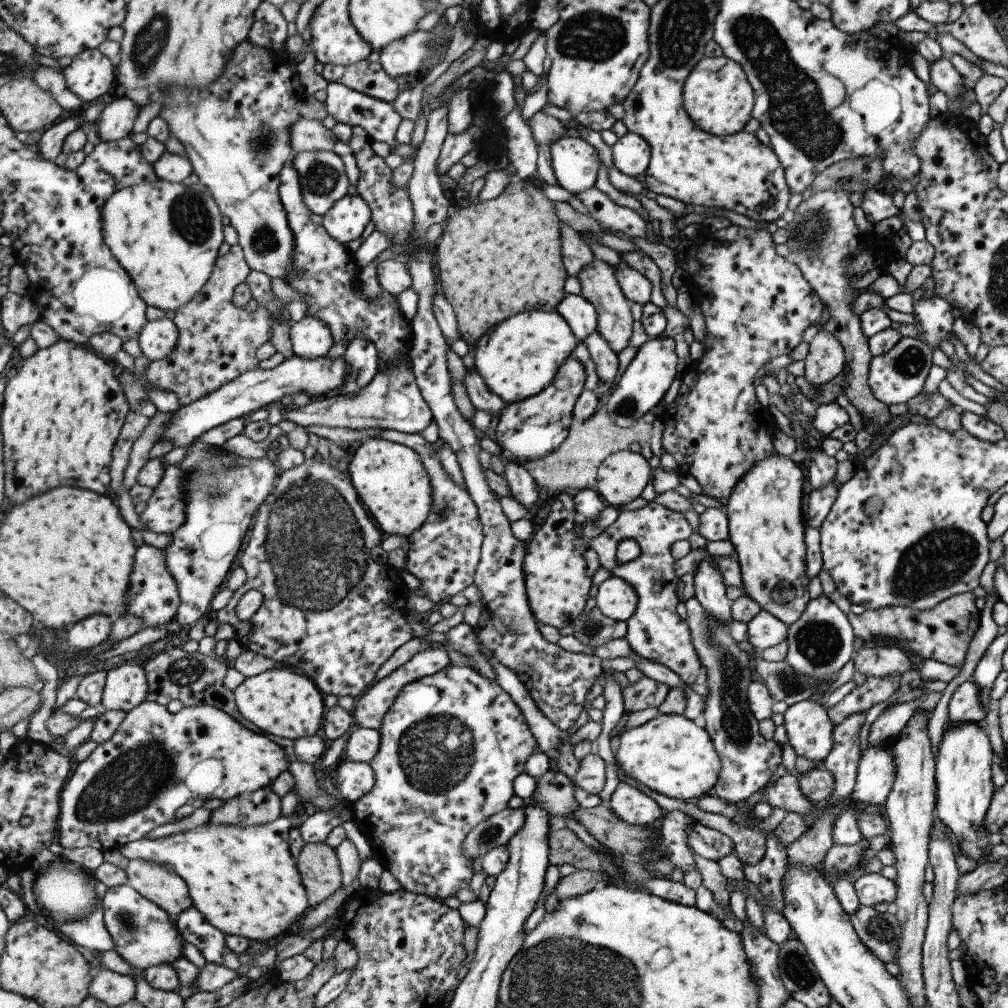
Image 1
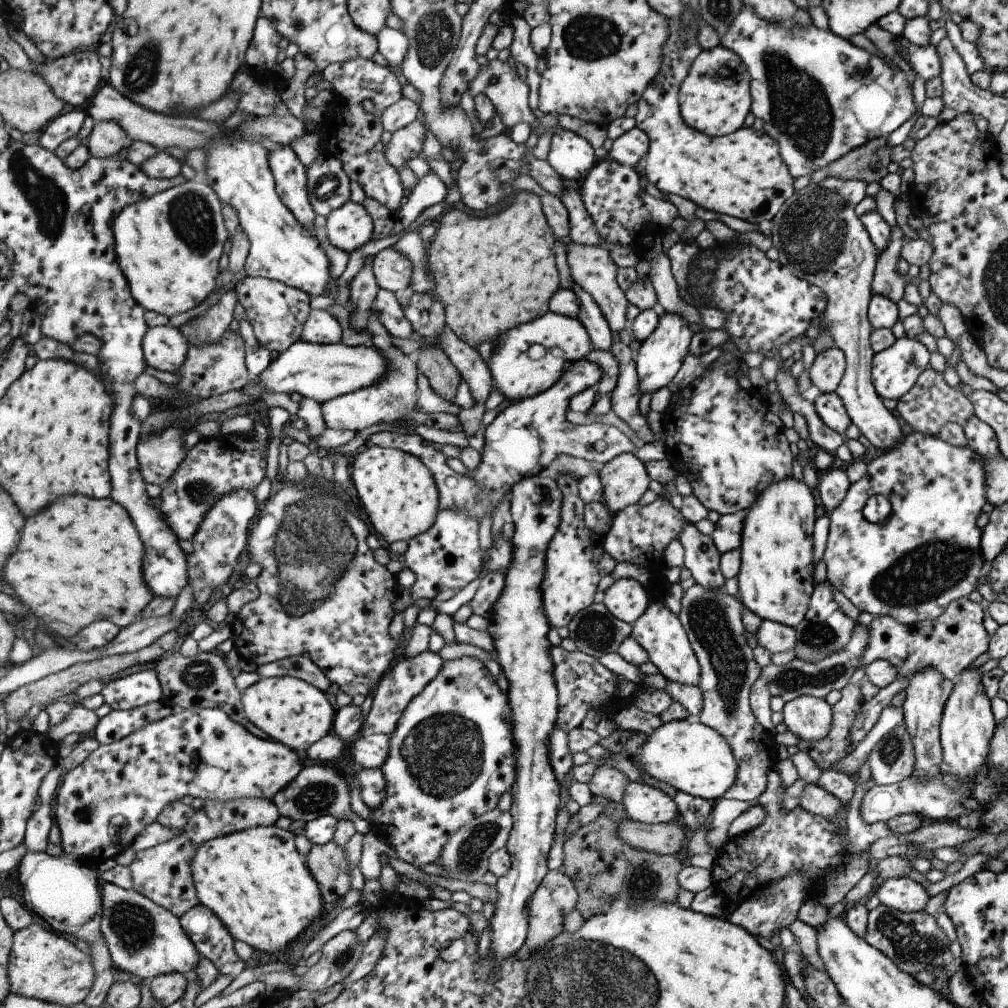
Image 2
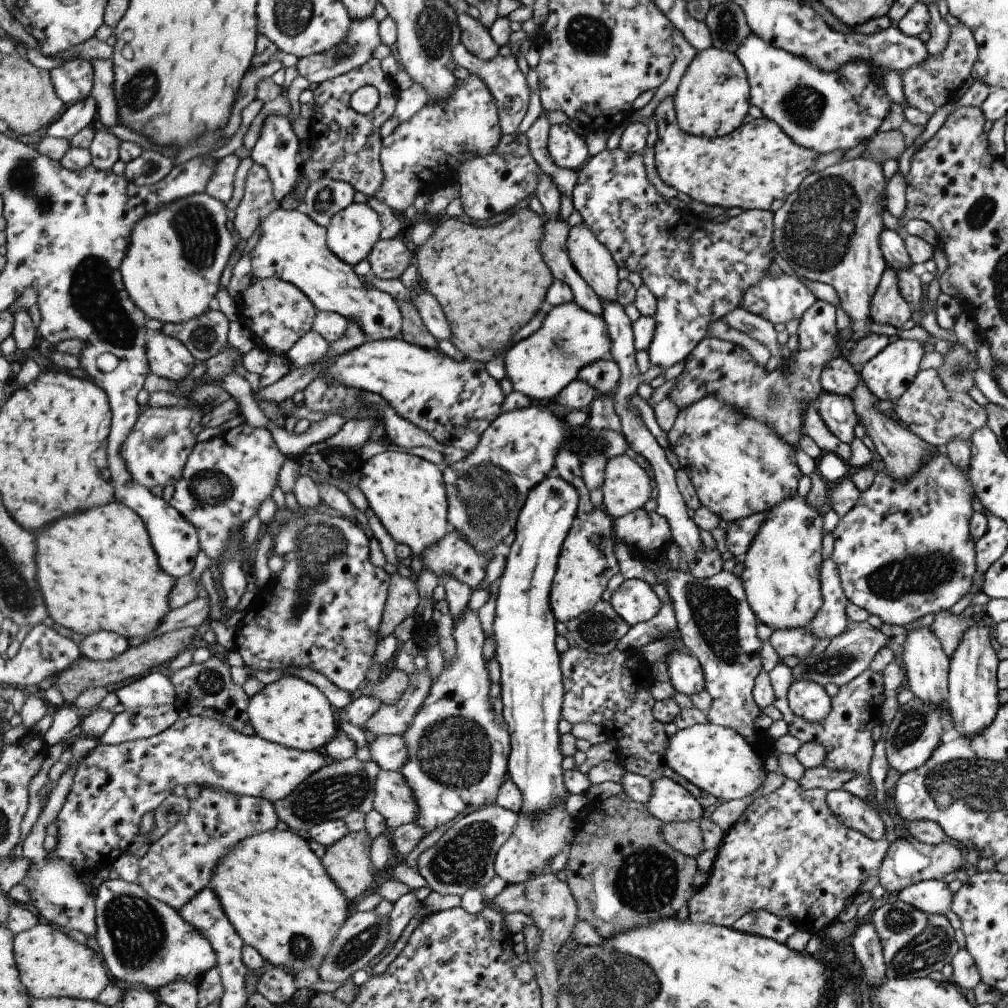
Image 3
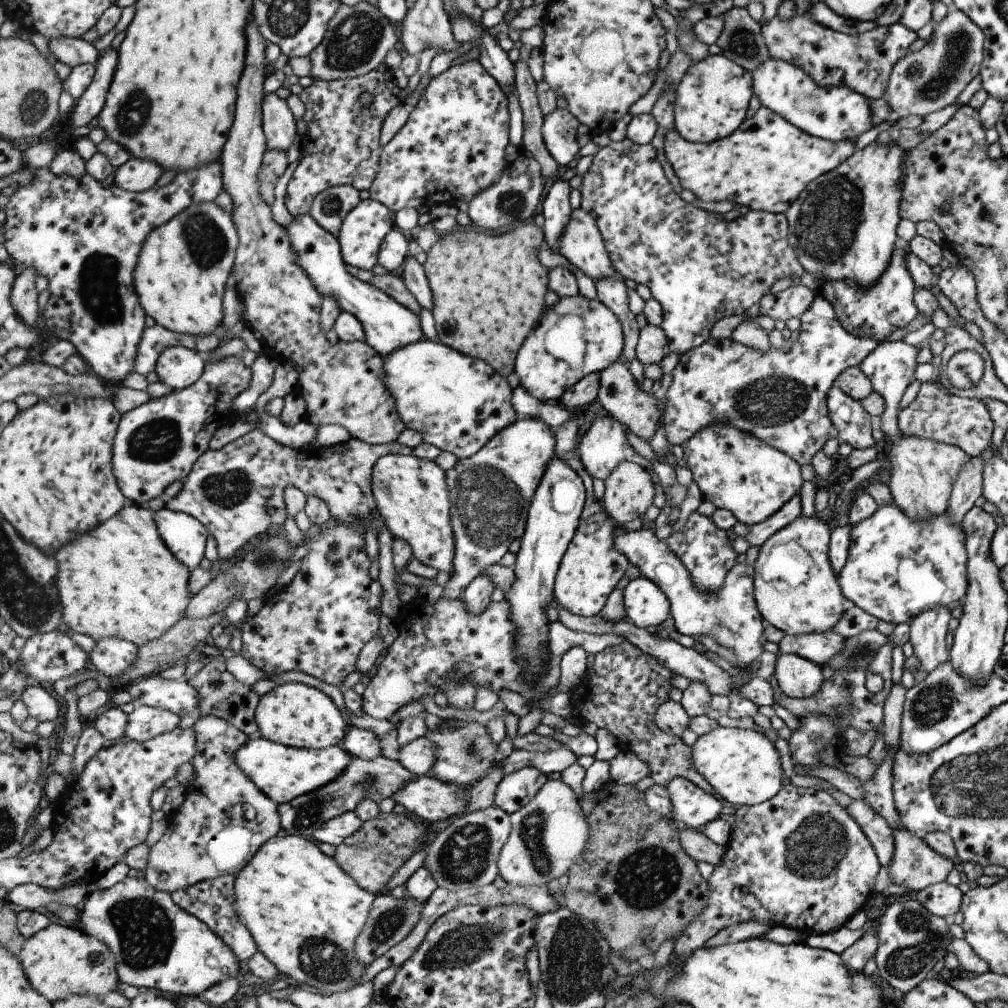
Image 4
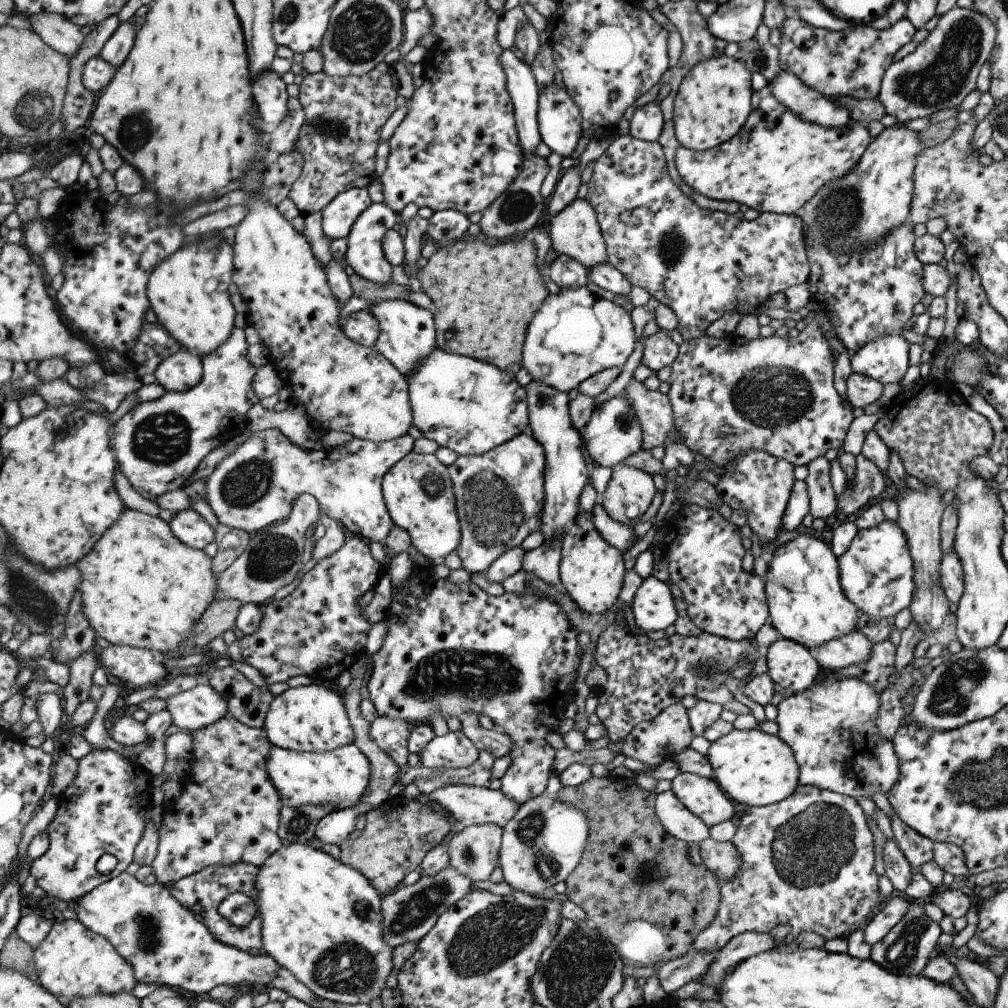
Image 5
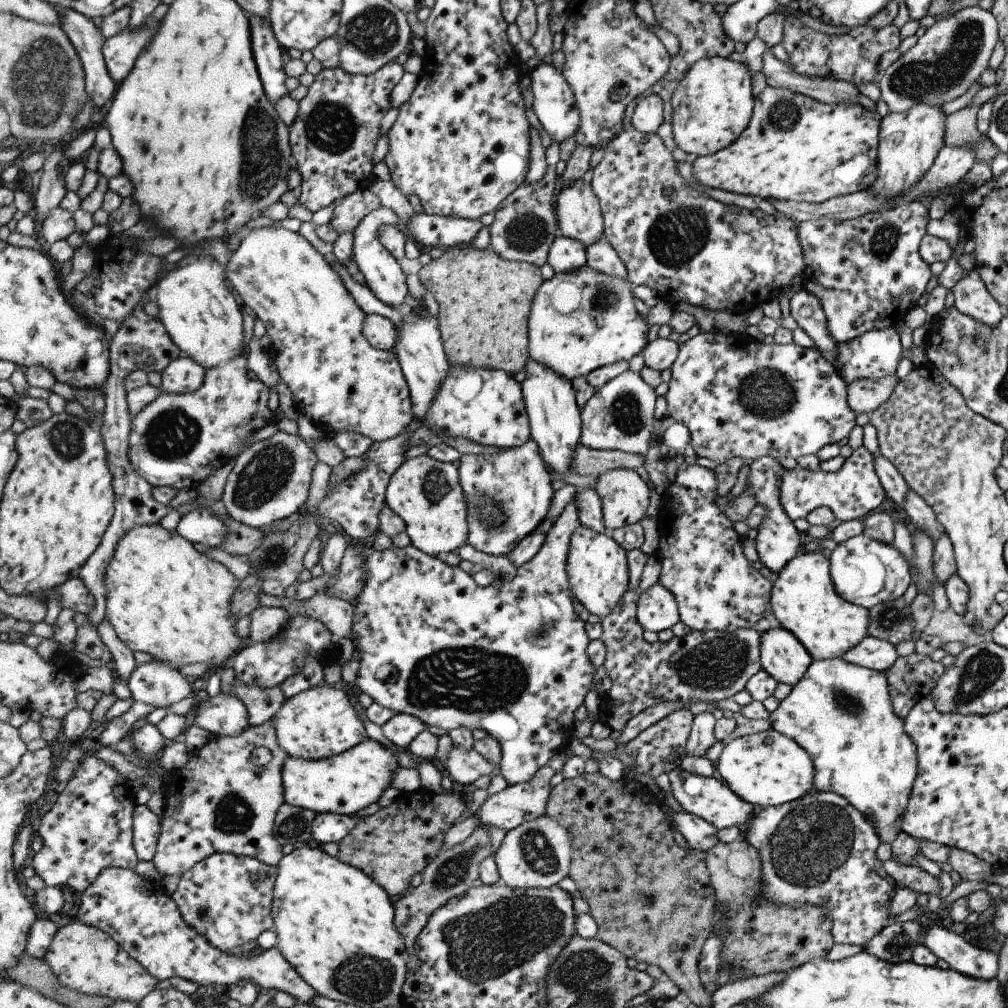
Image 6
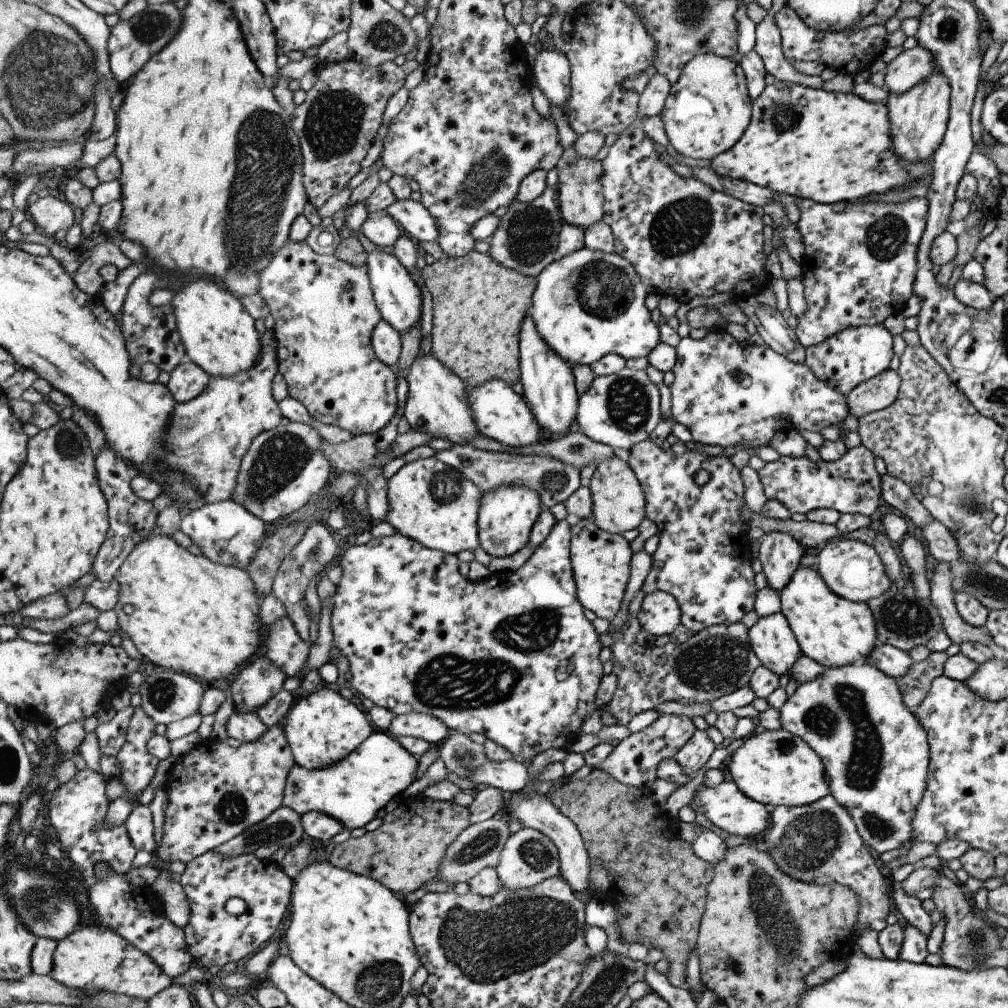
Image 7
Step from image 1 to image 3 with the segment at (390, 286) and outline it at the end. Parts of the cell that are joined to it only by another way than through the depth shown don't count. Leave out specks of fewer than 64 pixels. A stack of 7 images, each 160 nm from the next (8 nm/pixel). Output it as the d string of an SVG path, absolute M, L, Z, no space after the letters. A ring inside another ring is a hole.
M401 236L392 239L381 239L369 256L371 272L379 278L398 278L415 260Z

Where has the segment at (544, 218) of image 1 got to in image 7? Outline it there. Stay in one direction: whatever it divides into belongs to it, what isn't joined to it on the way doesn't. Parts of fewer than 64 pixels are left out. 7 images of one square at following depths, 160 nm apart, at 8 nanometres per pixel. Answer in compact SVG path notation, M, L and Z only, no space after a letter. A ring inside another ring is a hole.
M471 251L463 258L443 256L421 270L421 276L430 291L433 302L431 331L432 352L439 360L458 374L467 385L480 387L493 379L503 379L511 386L521 382L520 338L523 321L533 306L538 288L538 277L528 277L519 271L498 263L490 252Z

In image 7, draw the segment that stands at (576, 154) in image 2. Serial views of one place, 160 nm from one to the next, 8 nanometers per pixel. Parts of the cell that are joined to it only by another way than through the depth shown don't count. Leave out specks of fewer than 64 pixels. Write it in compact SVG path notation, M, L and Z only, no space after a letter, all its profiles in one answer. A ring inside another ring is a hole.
M538 49L531 71L535 83L552 104L562 110L569 102L572 90L572 66L563 50Z

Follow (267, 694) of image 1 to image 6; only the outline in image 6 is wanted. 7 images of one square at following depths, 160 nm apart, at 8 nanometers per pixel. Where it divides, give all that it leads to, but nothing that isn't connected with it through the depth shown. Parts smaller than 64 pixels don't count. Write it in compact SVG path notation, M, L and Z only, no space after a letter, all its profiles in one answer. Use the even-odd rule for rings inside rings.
M333 685L312 687L286 698L272 721L277 728L279 746L296 758L332 758L367 740L367 728L351 704L351 699L340 688L333 688Z

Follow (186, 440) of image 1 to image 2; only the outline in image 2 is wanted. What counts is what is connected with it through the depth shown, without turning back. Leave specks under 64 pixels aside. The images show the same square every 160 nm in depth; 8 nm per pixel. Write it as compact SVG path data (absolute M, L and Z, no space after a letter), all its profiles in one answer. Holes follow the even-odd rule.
M297 341L293 346L290 346L284 353L279 355L277 360L272 362L272 365L259 375L259 384L250 384L245 388L246 391L251 391L256 397L260 398L261 388L266 388L276 391L285 392L288 395L299 393L303 397L312 398L320 403L328 400L358 391L362 388L367 388L378 383L378 380L383 378L384 373L388 370L388 362L383 356L380 348L374 344L371 346L356 345L346 346L341 343L319 344L310 343L307 341Z

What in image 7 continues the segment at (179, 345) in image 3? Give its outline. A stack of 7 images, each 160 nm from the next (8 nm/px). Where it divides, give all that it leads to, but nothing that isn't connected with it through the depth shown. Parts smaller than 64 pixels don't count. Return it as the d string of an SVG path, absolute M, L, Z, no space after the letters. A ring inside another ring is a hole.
M186 359L172 373L167 384L178 403L197 398L210 383L212 376L198 364Z

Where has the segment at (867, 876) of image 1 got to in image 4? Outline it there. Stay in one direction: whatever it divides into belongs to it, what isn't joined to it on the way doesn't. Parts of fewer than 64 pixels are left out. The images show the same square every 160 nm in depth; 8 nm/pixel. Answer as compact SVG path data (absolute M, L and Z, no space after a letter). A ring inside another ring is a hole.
M946 881L926 886L916 891L915 898L924 905L924 909L936 917L951 919L960 910L962 892Z

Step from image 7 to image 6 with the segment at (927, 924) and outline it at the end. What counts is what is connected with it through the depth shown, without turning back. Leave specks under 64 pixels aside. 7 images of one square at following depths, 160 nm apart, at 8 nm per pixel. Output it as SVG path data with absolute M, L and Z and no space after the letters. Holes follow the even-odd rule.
M938 922L925 927L923 932L923 945L939 960L943 960L949 966L949 969L971 976L977 980L993 980L996 978L998 954L989 952L983 948L972 946L963 940L962 936L946 930Z

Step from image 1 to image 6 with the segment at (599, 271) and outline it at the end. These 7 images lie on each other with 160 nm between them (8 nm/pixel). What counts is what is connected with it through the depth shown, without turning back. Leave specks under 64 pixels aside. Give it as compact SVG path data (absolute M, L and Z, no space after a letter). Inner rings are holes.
M583 178L561 186L556 216L562 235L579 240L586 248L606 235L606 218L591 182Z

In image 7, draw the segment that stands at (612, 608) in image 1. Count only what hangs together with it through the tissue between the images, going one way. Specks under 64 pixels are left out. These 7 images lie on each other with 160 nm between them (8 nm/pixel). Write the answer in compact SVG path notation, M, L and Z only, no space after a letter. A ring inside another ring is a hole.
M655 591L643 598L638 619L644 630L652 635L671 634L679 626L679 609L674 595Z

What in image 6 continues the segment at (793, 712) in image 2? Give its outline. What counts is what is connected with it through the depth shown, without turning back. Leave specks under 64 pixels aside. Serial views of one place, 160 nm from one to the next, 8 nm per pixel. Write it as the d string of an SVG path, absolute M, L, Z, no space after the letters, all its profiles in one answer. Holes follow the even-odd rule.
M778 624L760 634L759 663L777 683L793 687L813 662L807 650Z

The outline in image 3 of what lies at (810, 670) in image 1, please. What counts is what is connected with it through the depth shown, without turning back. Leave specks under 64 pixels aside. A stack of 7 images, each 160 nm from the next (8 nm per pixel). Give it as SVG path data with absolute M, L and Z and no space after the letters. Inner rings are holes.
M827 555L820 564L820 591L822 603L810 620L808 627L816 640L839 635L848 623L844 613L847 597L843 594L836 569L836 562Z

